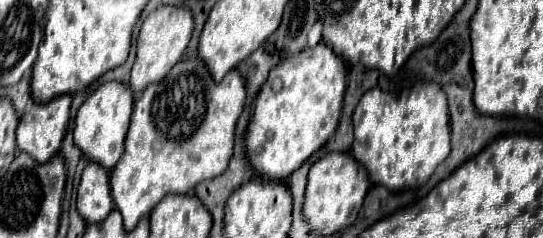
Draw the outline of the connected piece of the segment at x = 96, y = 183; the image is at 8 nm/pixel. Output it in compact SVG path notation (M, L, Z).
M91 162L81 174L77 188L77 210L85 222L99 222L113 210L109 194L109 172L99 164Z

